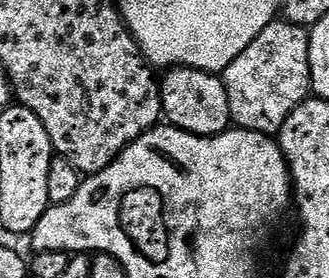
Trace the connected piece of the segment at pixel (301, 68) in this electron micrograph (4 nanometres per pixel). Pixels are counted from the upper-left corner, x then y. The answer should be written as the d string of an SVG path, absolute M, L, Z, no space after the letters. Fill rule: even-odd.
M275 20L223 72L223 81L230 105L232 125L238 130L250 130L270 136L280 135L283 124L299 104L310 97L311 60L309 30L294 22Z

